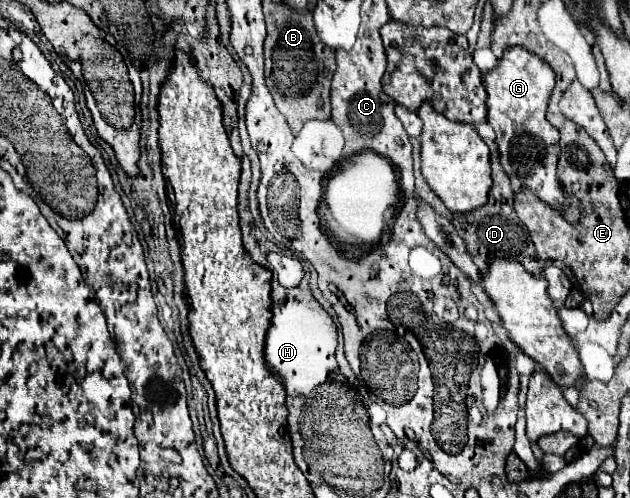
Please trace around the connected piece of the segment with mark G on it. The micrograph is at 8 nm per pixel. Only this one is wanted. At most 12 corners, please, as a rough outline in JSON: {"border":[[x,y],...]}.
{"border":[[507,47],[483,75],[501,165],[579,223],[559,189],[559,131],[545,119],[547,61]]}

